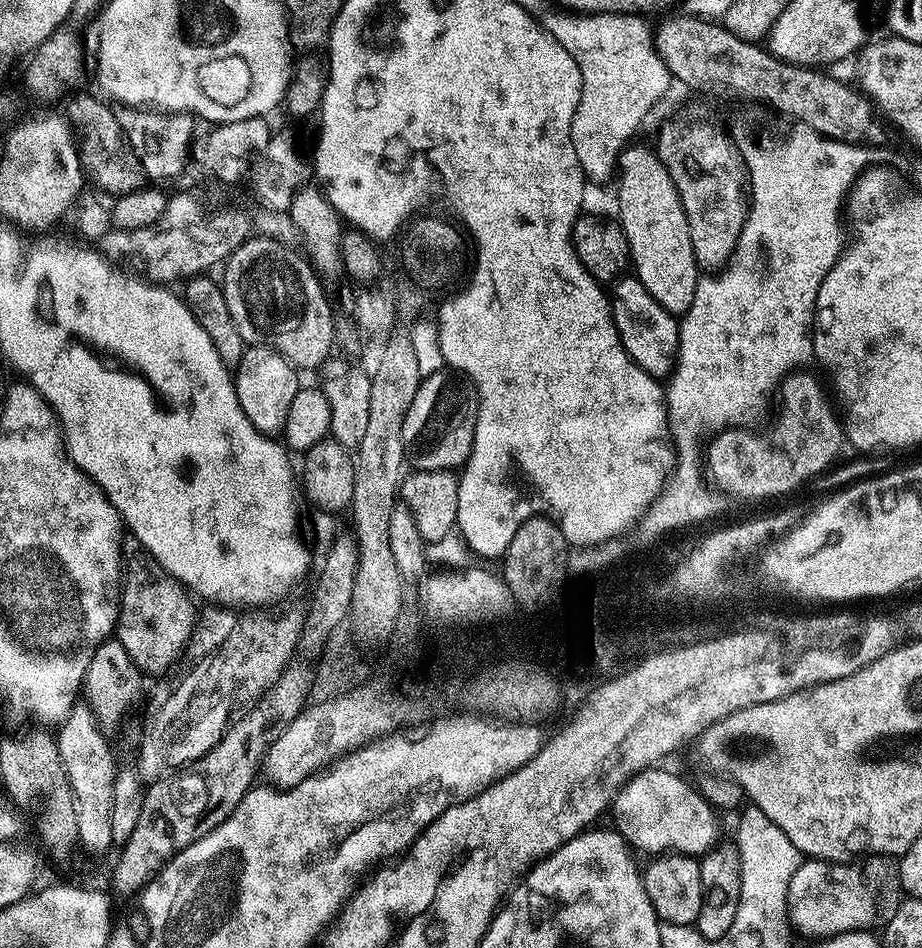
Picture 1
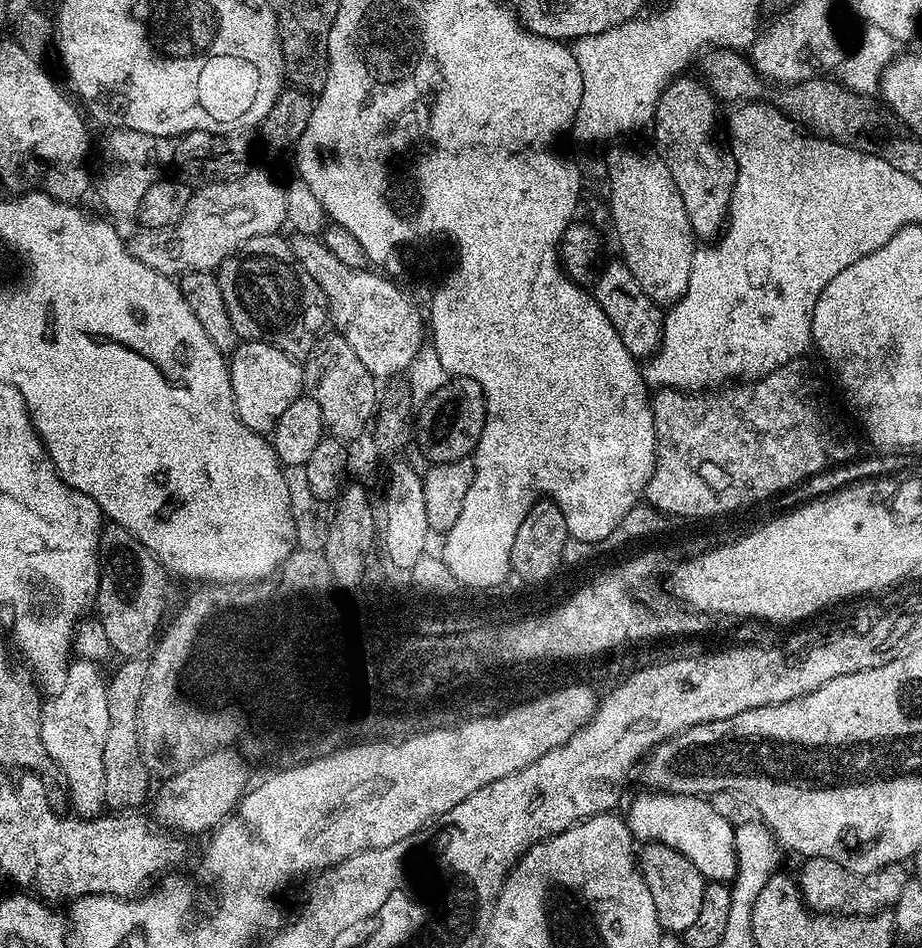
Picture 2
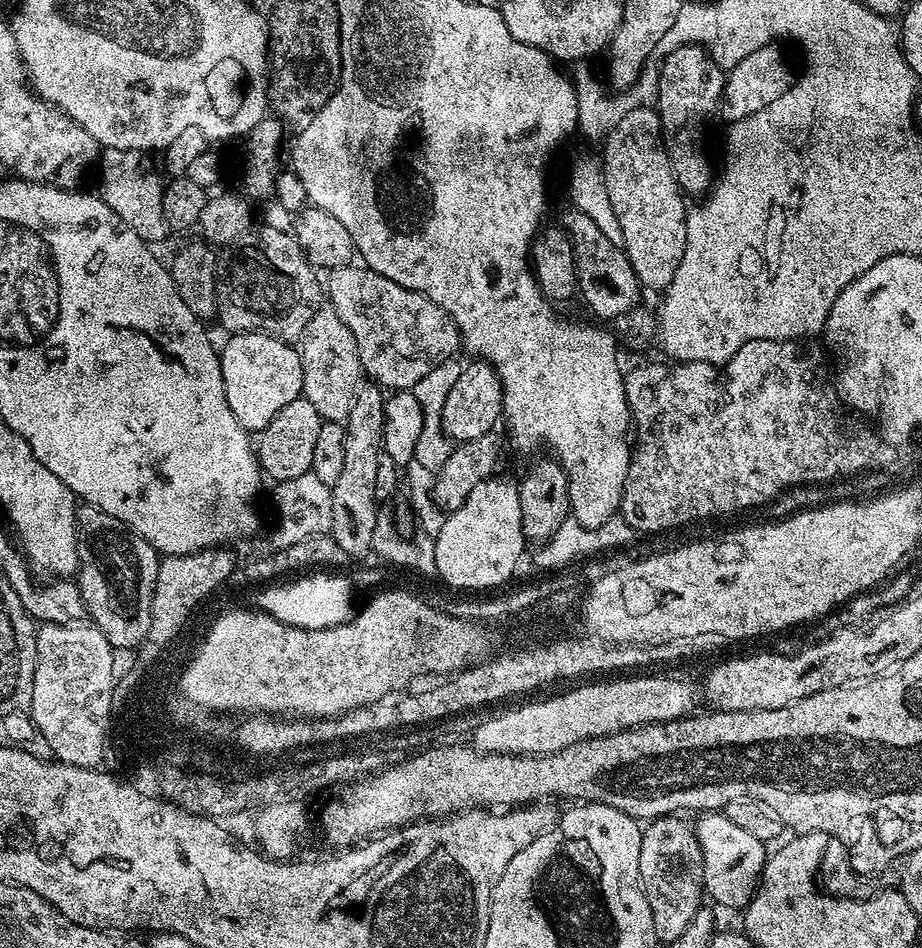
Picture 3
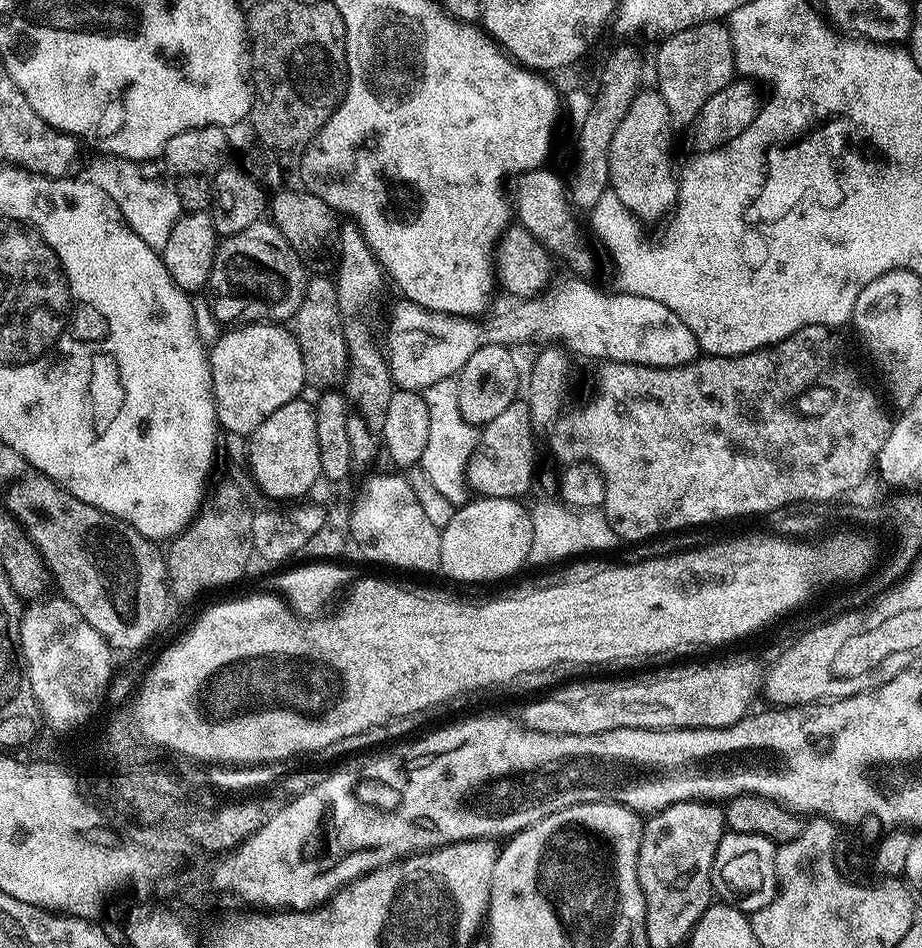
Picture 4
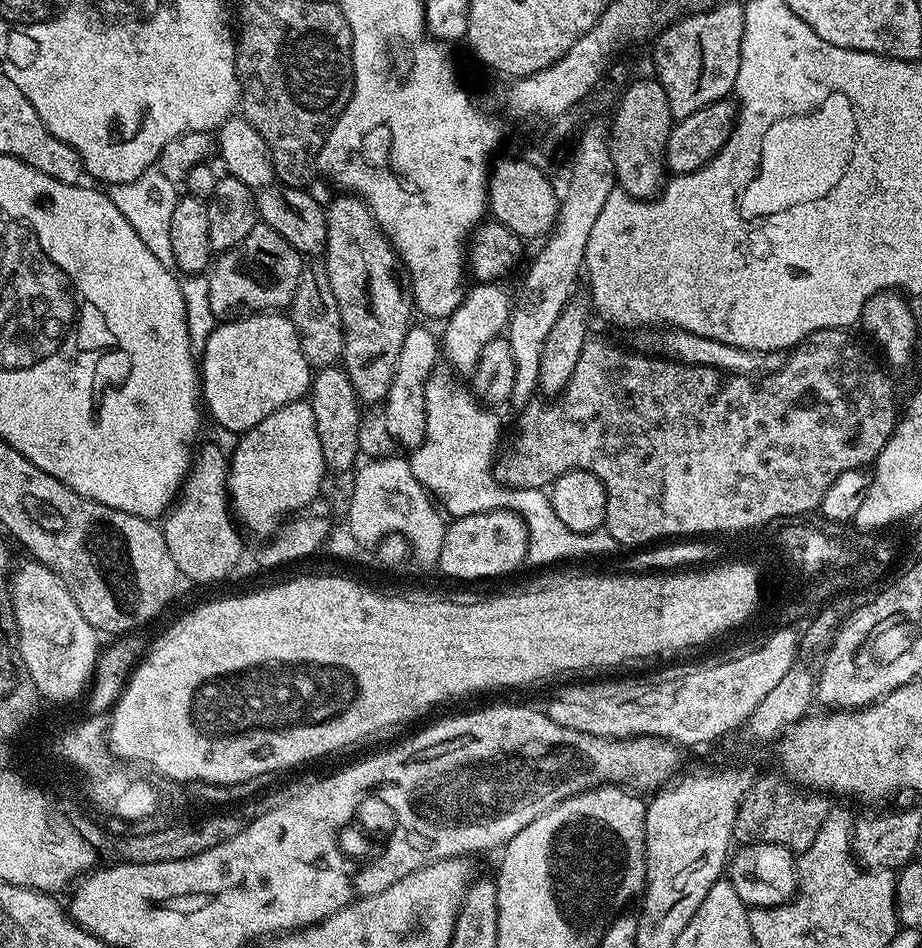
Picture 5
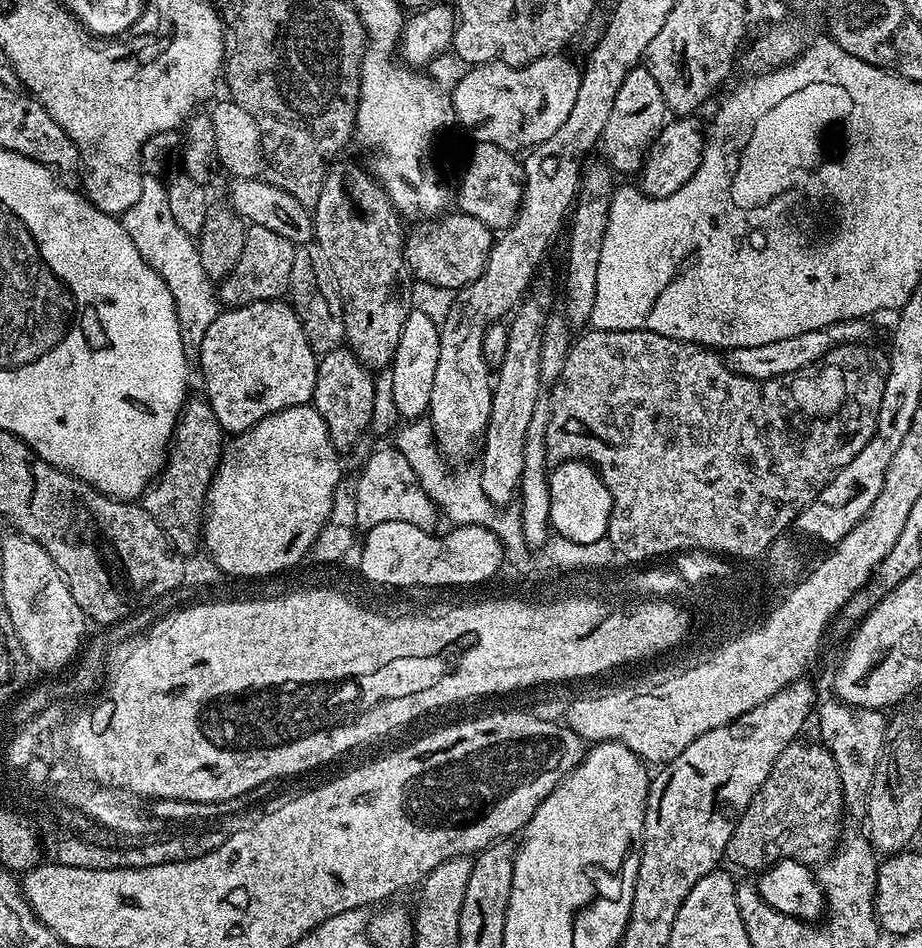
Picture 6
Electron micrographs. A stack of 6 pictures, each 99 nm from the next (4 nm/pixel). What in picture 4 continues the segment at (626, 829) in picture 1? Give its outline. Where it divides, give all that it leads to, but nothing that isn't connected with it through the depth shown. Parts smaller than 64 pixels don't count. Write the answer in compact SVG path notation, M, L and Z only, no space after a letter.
M731 830L725 831L718 842L716 857L712 863L712 887L723 903L731 904L742 913L762 910L776 897L776 850L772 841Z

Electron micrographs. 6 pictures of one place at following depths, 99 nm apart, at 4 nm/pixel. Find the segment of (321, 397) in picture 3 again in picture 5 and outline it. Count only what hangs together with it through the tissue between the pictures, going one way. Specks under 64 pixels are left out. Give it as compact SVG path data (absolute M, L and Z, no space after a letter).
M305 267L301 271L298 290L294 290L294 298L290 305L290 319L298 334L302 354L306 354L306 362L312 369L331 368L343 361L342 314L338 314L338 301L334 298L334 290L330 290L330 278L323 267Z

